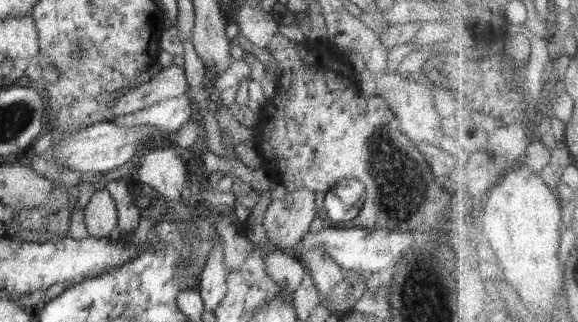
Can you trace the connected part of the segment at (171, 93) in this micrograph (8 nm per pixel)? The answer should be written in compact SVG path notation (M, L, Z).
M172 64L162 68L148 82L142 82L126 92L118 103L111 107L111 113L116 116L134 113L163 99L174 99L187 93L189 93L189 83L184 75L183 66Z

